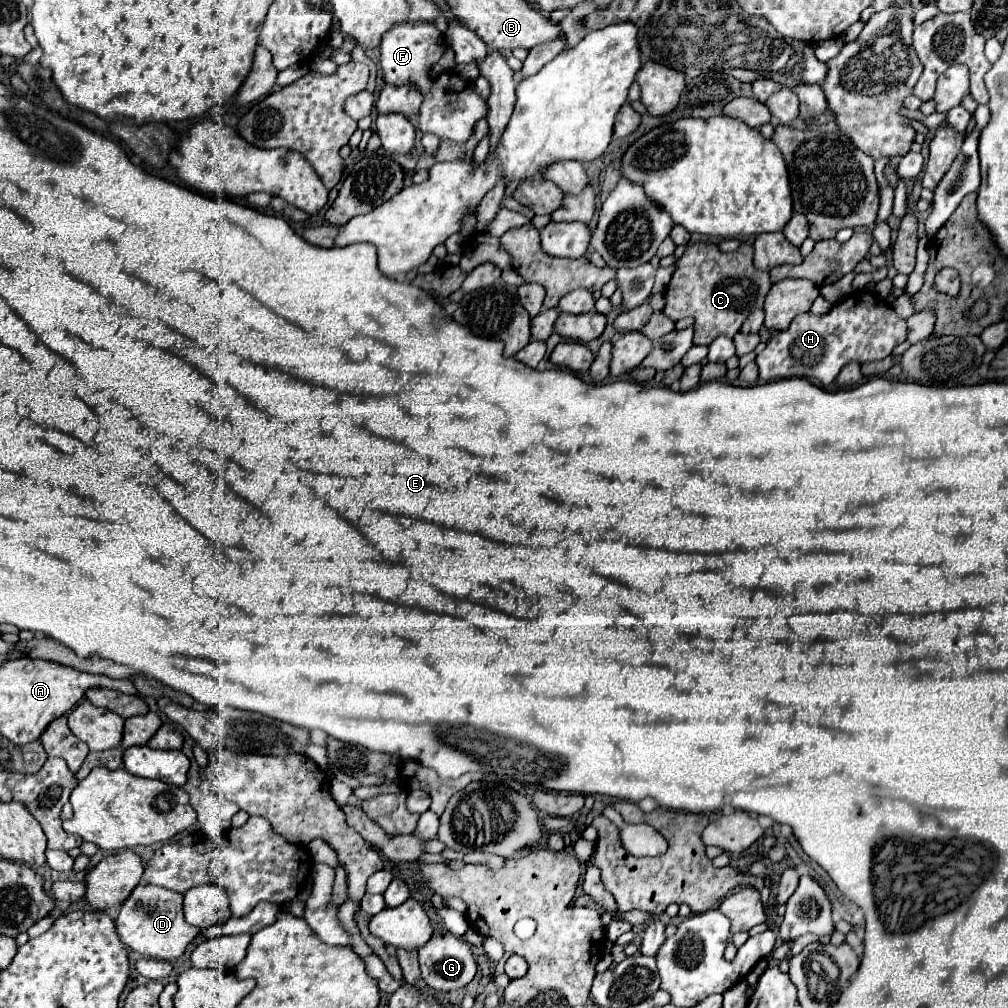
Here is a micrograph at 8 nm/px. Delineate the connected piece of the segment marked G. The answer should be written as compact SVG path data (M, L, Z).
M453 934L433 936L425 946L421 946L419 964L427 986L441 992L467 986L477 972L471 946Z

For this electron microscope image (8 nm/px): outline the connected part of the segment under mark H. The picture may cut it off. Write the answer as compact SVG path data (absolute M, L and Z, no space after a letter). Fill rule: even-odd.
M867 290L853 292L835 304L827 314L799 314L787 330L777 332L767 342L765 350L757 354L755 362L759 366L759 380L771 382L781 378L811 378L821 386L829 386L845 364L883 360L905 338L907 324L897 318L891 306Z

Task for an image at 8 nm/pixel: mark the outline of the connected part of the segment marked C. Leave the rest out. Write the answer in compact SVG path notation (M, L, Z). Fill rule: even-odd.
M697 242L689 244L685 254L677 260L675 272L667 286L667 304L663 312L673 320L691 316L695 320L695 344L709 346L717 336L735 336L747 316L763 308L765 296L769 294L771 280L769 272L761 272L753 266L753 246L743 244L739 250L725 254L717 244ZM769 282L769 284L767 284Z

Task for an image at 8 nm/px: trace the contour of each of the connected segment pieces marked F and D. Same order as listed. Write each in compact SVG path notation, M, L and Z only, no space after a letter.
M405 22L393 26L389 32L385 32L381 40L381 70L385 76L385 82L391 86L405 86L415 84L421 94L425 96L433 84L431 68L445 52L447 44L443 34L435 28L435 24L429 22Z
M139 884L131 896L121 904L119 916L115 920L117 936L125 946L143 954L145 958L155 960L175 960L179 958L189 942L199 934L199 930L183 920L183 896L175 894L173 890Z

